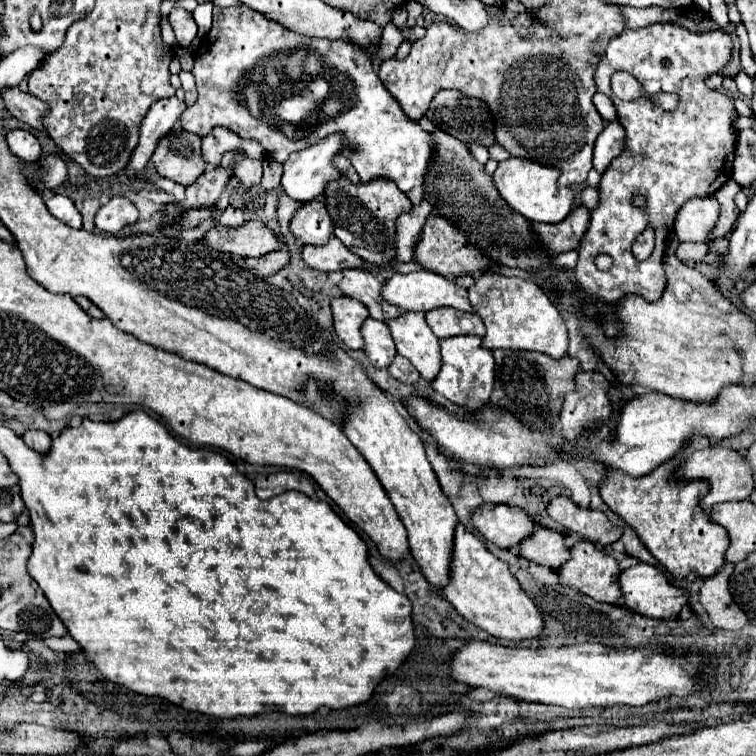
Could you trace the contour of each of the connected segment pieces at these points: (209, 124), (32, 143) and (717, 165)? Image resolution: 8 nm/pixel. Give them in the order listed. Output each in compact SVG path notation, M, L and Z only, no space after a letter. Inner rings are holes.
M240 5L240 7L214 7L214 23L212 23L212 29L208 33L208 51L204 51L204 47L200 47L196 53L194 53L194 69L192 69L192 75L196 77L196 87L198 87L198 99L192 107L188 107L182 115L180 115L180 125L182 129L186 131L194 131L196 135L204 137L212 131L212 127L220 125L220 127L228 127L232 129L238 137L248 137L248 139L258 139L262 145L264 145L264 151L266 155L272 159L276 159L278 163L284 163L288 159L290 153L294 151L300 151L304 147L310 147L314 145L316 141L324 139L326 135L330 133L336 133L336 131L344 131L346 133L346 139L348 139L348 149L344 149L342 153L352 161L354 169L358 171L360 179L362 181L370 181L374 177L386 177L386 179L392 179L400 191L410 191L412 187L418 187L424 183L424 177L428 173L428 167L432 163L432 153L436 151L434 147L434 141L432 141L432 133L422 129L418 121L412 121L410 117L406 117L406 113L402 111L400 103L384 89L382 81L378 79L374 67L372 67L372 59L368 53L360 51L358 47L354 47L352 43L348 41L328 41L328 39L310 39L306 35L298 35L294 31L286 31L286 27L278 27L278 23L270 23L270 19L266 19L264 15L258 15L258 11L252 11L250 7L246 5Z
M22 129L8 131L6 141L10 151L22 161L36 161L40 157L40 141L30 131Z
M654 23L642 29L624 29L622 35L608 43L606 53L596 67L594 79L598 91L608 95L618 111L618 121L626 129L626 149L602 173L598 185L600 203L590 211L590 227L578 247L574 277L584 293L584 299L614 305L630 293L640 295L646 301L658 301L662 297L666 289L662 259L674 231L678 209L688 199L714 195L732 177L736 123L740 115L732 97L704 85L704 79L710 73L704 67L706 59L730 57L730 53L732 39L724 31L717 29L713 35L698 35L676 23ZM662 61L670 61L670 65L664 67ZM614 71L632 73L642 85L642 97L634 101L618 99L610 89L610 77ZM660 91L672 91L680 97L680 105L674 113L660 109L652 101L652 95ZM636 193L646 197L648 215L636 215L636 207L630 201ZM648 225L656 231L656 249L646 261L638 261L632 255L632 243ZM600 253L614 259L608 271L598 271L594 265L594 259Z

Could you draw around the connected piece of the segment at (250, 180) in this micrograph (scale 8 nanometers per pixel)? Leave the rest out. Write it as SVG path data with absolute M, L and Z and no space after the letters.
M244 157L244 159L236 165L234 175L240 179L240 183L242 183L244 187L252 187L252 185L260 183L260 179L262 179L262 163L256 161L256 159Z

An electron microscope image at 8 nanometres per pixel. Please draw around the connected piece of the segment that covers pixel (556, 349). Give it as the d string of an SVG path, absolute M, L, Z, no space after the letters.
M484 273L476 283L468 289L470 303L474 313L484 321L486 335L482 339L482 347L494 349L526 349L540 351L554 359L566 355L568 349L568 331L560 311L552 305L546 293L534 283L518 277L504 277L498 273Z

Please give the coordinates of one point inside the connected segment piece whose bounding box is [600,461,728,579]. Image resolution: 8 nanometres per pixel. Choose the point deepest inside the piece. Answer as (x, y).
(667, 517)

